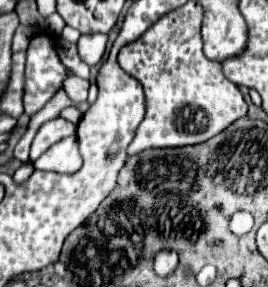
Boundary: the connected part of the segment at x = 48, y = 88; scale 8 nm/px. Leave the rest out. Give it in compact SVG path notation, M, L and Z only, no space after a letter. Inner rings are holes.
M34 35L28 47L26 61L26 89L24 111L28 115L38 113L62 87L66 79L66 67L60 63L50 35Z

